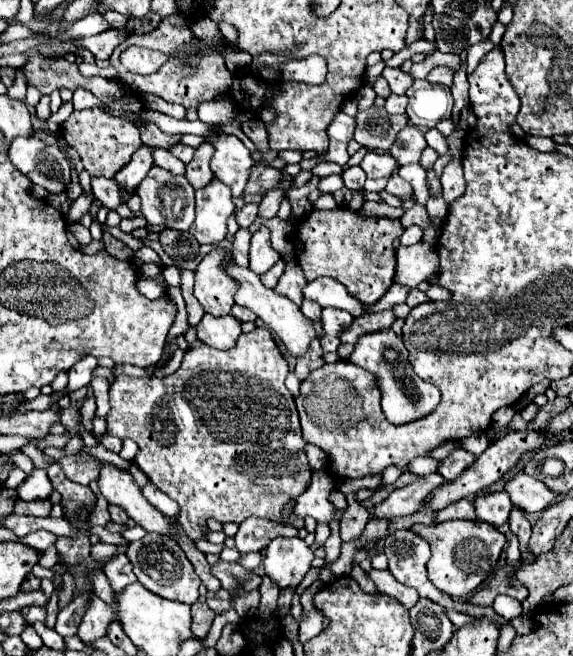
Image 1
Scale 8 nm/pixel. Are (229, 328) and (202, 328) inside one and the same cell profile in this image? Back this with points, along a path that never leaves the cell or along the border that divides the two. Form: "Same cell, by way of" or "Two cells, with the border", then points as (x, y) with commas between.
Same cell, by way of (217, 326)

